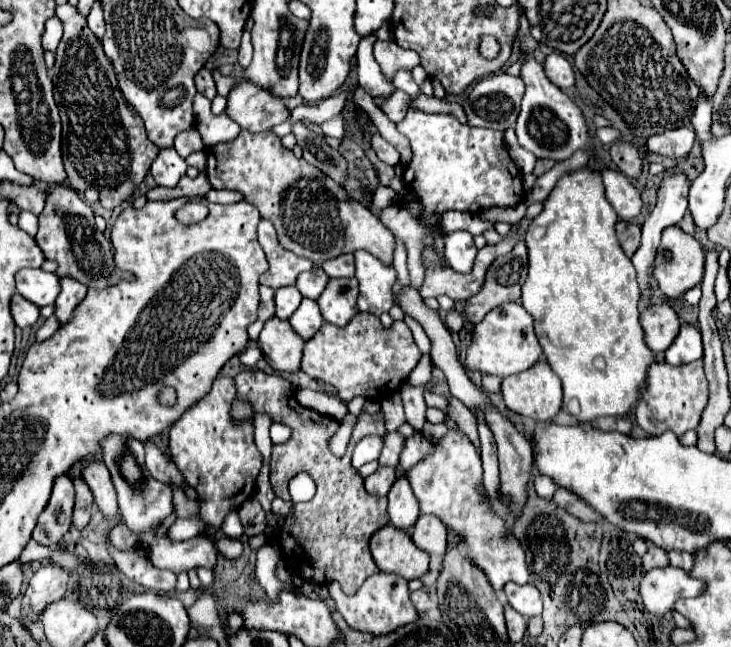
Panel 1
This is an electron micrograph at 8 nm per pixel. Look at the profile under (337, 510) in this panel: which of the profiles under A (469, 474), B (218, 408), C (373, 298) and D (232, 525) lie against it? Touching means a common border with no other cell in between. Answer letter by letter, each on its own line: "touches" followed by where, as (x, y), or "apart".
A: apart
B: touches (233, 401)
C: apart
D: apart

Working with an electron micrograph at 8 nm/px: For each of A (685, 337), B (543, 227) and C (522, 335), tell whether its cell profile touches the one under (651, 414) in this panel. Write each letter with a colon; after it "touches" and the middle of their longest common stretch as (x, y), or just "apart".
A: touches (681, 364)
B: touches (648, 370)
C: apart

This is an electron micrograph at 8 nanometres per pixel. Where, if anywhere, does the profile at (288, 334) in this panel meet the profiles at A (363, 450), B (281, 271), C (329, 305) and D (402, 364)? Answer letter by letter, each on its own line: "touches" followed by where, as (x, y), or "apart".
A: apart
B: apart
C: apart
D: touches (302, 356)

